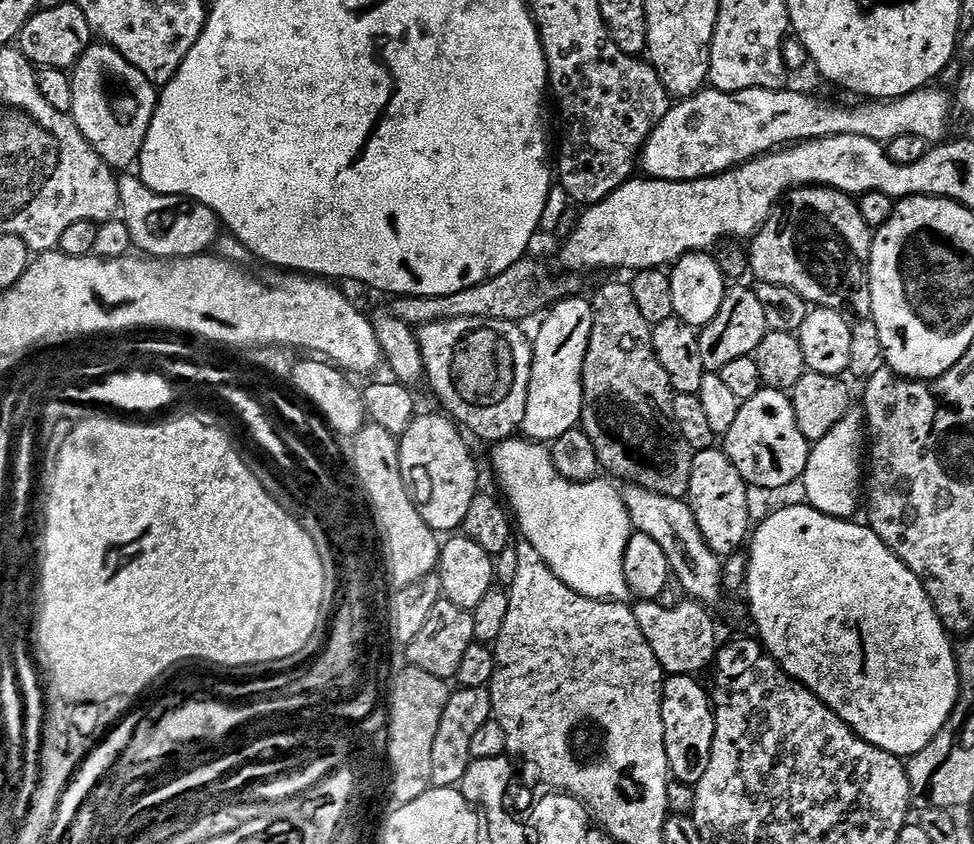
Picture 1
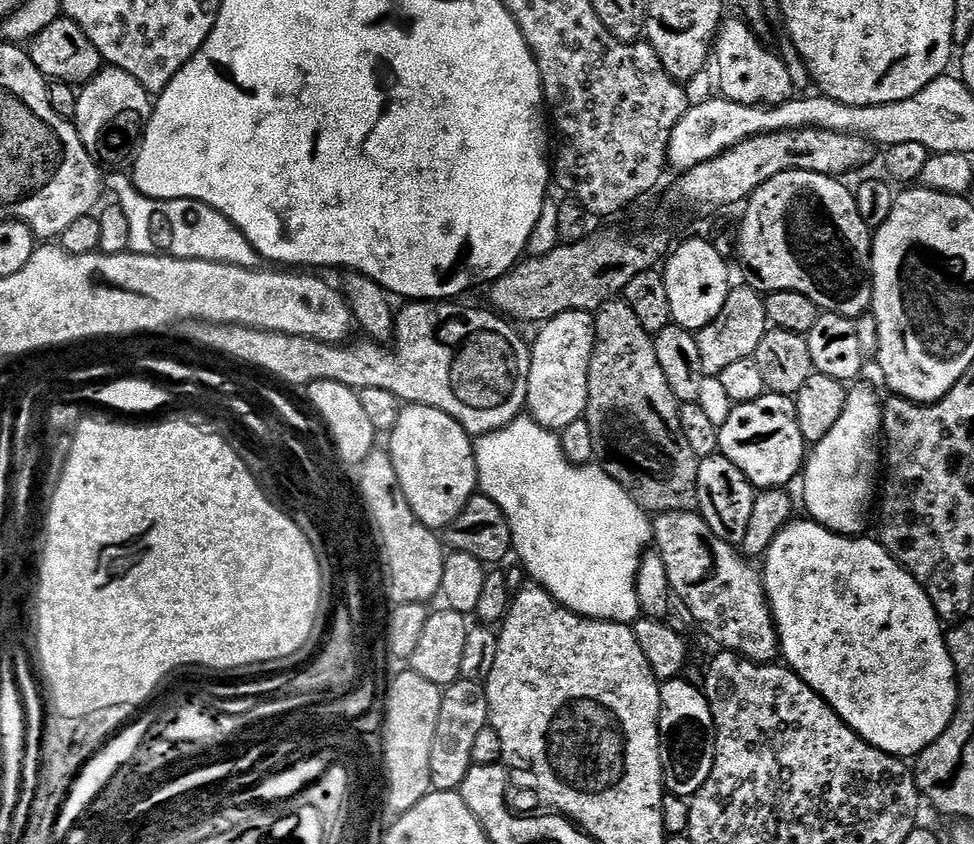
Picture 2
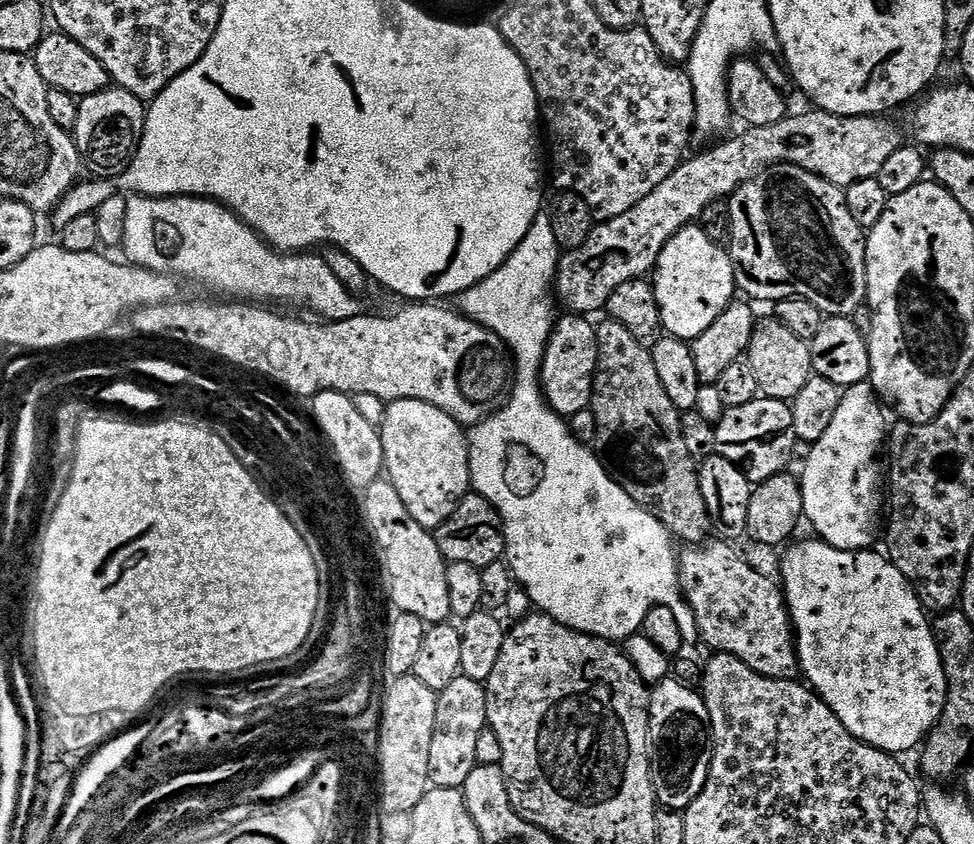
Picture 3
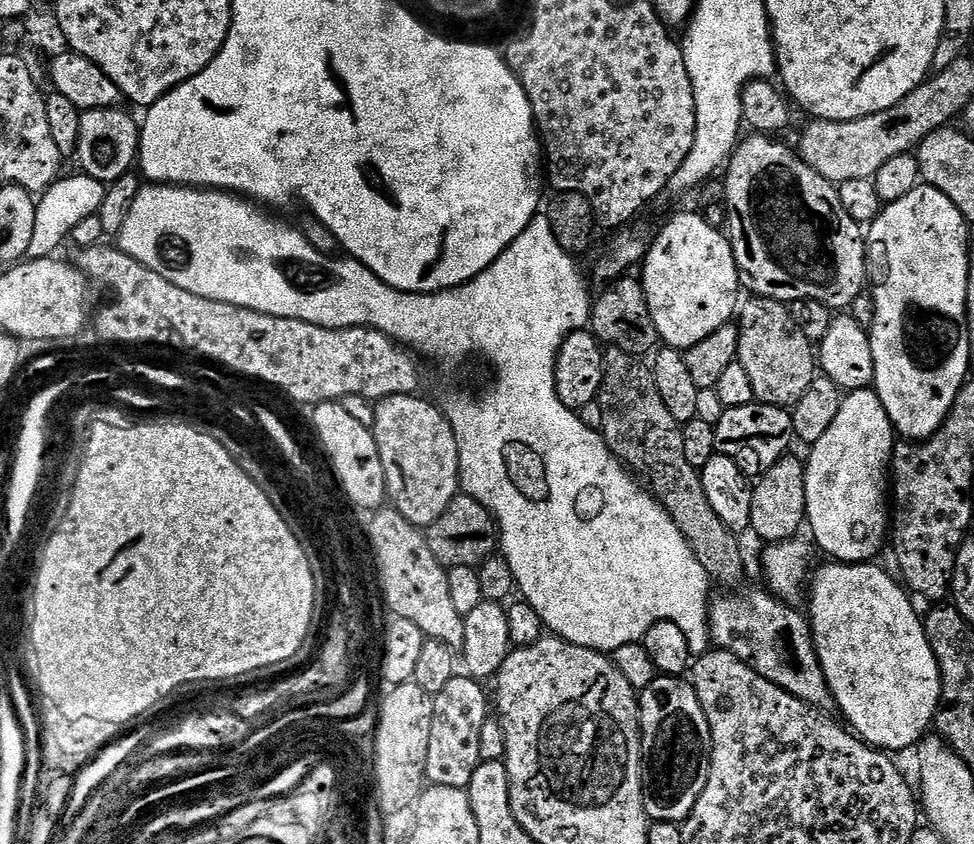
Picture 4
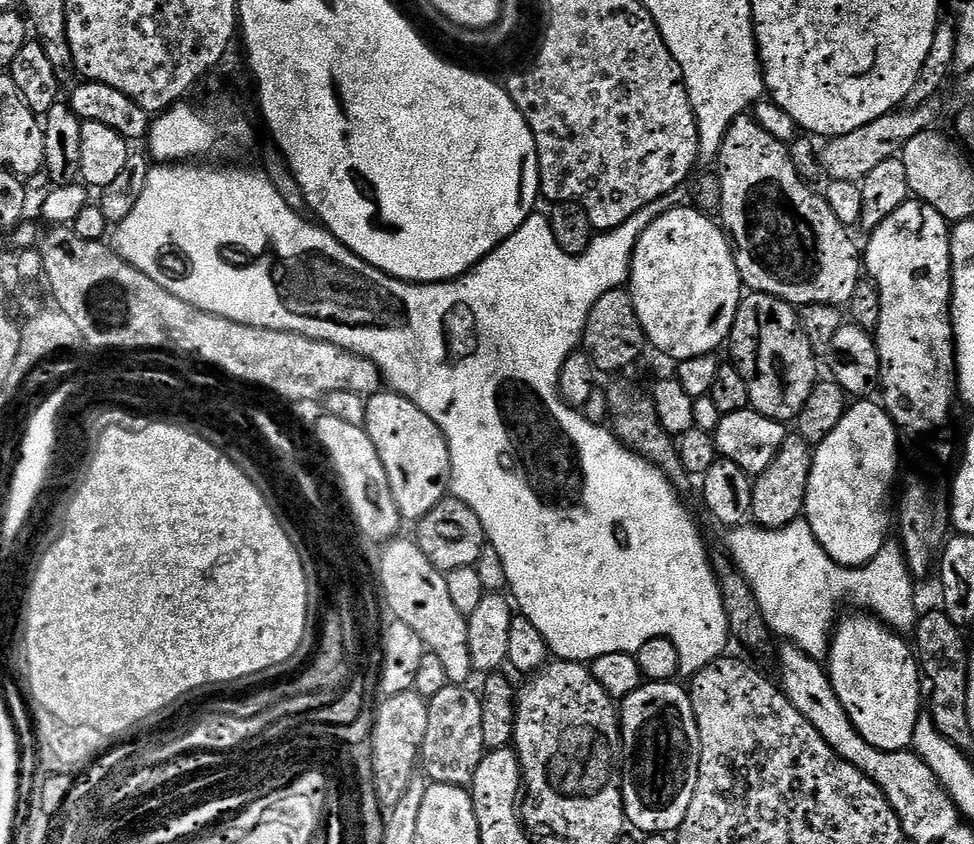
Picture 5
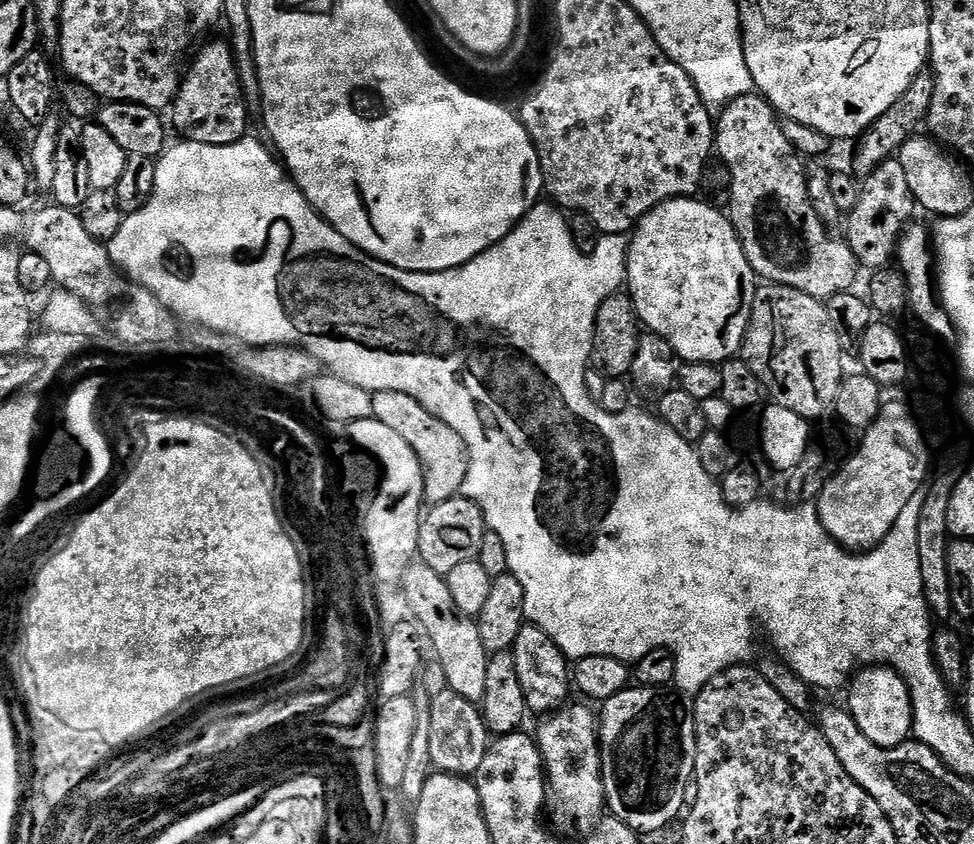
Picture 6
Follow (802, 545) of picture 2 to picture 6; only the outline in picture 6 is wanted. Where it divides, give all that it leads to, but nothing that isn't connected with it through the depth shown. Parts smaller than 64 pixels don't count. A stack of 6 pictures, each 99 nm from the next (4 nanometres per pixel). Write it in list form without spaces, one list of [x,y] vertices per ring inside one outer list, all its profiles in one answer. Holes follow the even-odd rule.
[[[868,666],[853,675],[847,685],[848,701],[846,707],[851,712],[854,722],[858,722],[858,730],[870,738],[880,748],[896,748],[899,744],[909,743],[912,736],[912,695],[906,682],[892,668]]]

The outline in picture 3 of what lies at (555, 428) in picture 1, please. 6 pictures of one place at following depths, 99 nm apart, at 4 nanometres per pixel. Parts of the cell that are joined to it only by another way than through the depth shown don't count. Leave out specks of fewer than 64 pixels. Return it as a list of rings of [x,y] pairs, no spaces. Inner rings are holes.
[[[564,314],[555,321],[544,361],[540,367],[540,386],[548,407],[562,418],[570,418],[579,411],[586,411],[592,403],[592,387],[596,377],[597,325],[580,314]]]

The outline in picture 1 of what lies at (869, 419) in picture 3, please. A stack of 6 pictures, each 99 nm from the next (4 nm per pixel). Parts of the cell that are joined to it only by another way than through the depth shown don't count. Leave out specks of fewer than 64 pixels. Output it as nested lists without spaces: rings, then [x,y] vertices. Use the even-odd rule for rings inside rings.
[[[859,407],[849,408],[846,418],[826,434],[826,438],[815,441],[811,445],[806,470],[802,477],[807,503],[817,508],[822,514],[833,516],[839,520],[852,520],[855,512],[862,508],[862,485],[866,480],[866,425],[863,411]]]

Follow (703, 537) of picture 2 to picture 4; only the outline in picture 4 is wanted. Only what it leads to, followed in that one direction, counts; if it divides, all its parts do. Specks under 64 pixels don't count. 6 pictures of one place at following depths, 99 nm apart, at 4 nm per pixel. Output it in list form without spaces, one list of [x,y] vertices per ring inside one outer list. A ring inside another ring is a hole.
[[[748,588],[743,590],[724,590],[721,596],[713,595],[708,605],[708,635],[711,643],[719,651],[732,652],[746,666],[750,666],[762,678],[774,682],[782,690],[794,694],[807,704],[821,710],[828,710],[833,707],[834,701],[832,691],[824,678],[824,671],[820,666],[820,659],[816,653],[816,647],[812,641],[812,625],[803,611],[795,612],[795,607],[789,606],[779,596],[773,596],[771,592],[760,588]]]

